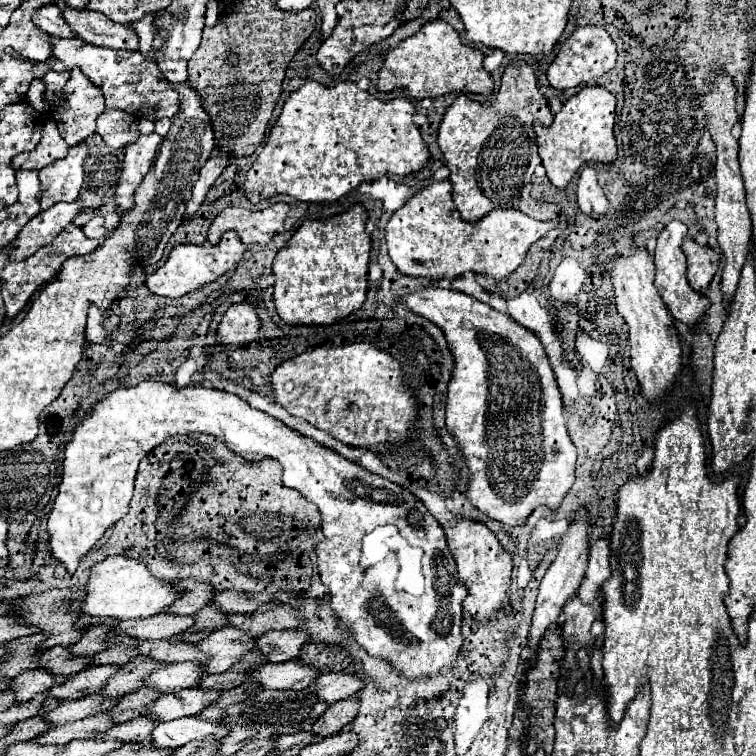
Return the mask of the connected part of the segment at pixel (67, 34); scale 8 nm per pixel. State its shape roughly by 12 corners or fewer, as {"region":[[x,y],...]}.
{"region":[[58,5],[38,9],[34,19],[54,37],[74,39]]}

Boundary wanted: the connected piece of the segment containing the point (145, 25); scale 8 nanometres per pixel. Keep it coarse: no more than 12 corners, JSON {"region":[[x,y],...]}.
{"region":[[146,15],[132,27],[140,37],[140,53],[154,57],[156,15]]}

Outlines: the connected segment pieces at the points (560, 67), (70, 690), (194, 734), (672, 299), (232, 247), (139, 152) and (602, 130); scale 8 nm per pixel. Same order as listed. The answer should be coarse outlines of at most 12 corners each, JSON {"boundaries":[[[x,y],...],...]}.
{"boundaries":[[[576,27],[548,67],[558,91],[608,73],[614,41],[602,27]],[[94,665],[48,693],[60,701],[94,695],[118,665]],[[198,717],[158,723],[152,743],[178,749],[188,741],[222,739],[228,729]],[[670,221],[656,243],[656,287],[692,331],[710,307],[686,281],[686,225]],[[232,231],[218,245],[176,245],[148,275],[154,295],[176,299],[244,259]],[[142,135],[124,149],[116,185],[120,219],[134,207],[134,191],[154,163],[162,137]],[[570,97],[536,143],[550,183],[566,189],[586,163],[616,161],[616,99]]]}

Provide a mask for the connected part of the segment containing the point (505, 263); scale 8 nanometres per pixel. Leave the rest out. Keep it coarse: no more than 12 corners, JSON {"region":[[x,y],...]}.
{"region":[[450,181],[394,211],[408,277],[504,281],[550,229],[516,209],[464,223]]}

